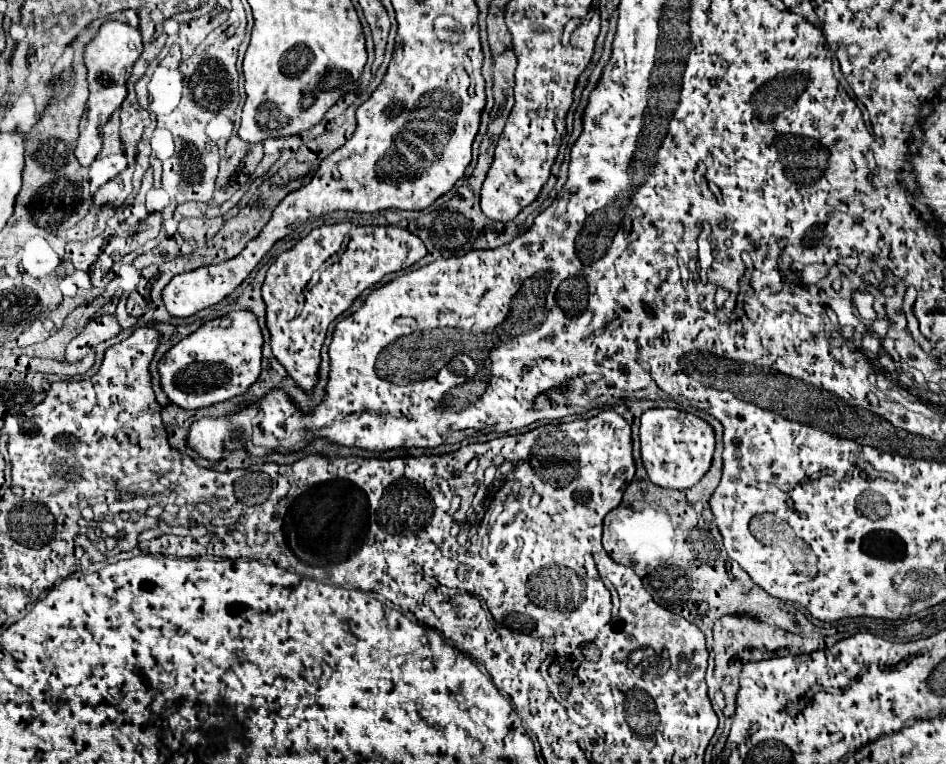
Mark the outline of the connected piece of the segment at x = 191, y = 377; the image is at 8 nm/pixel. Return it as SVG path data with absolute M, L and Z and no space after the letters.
M247 310L229 312L205 322L199 330L185 336L159 360L161 390L169 402L185 410L211 406L215 402L243 394L261 374L263 336L257 320Z

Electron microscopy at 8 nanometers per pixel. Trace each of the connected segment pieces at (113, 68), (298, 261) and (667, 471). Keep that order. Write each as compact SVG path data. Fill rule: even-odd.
M109 20L101 24L97 36L85 46L85 66L87 66L87 82L89 82L89 100L85 114L81 118L81 134L77 140L75 156L81 166L91 166L97 154L101 152L101 126L109 120L109 116L121 106L121 102L127 96L127 78L131 72L131 66L143 52L141 44L141 32L137 28L131 28L129 24Z
M345 222L311 230L291 250L277 256L261 286L273 356L285 366L293 380L309 392L317 382L319 352L327 326L343 314L365 288L377 284L385 274L407 270L425 254L427 248L423 240L399 226L355 226ZM317 270L321 270L319 282L305 294L303 312L297 314L301 290L305 290Z
M675 408L645 410L641 416L639 440L641 440L641 462L647 470L649 480L655 486L669 490L693 488L707 474L715 450L713 428L705 420Z

